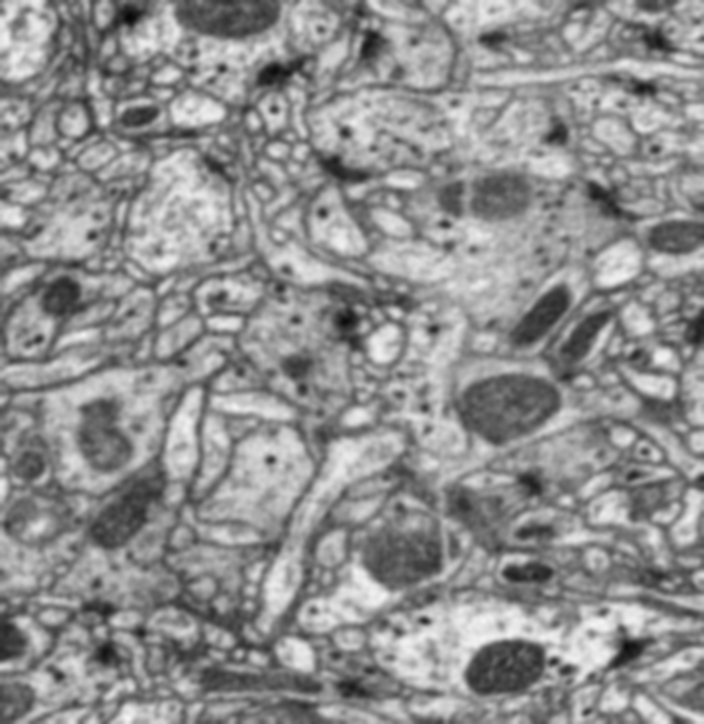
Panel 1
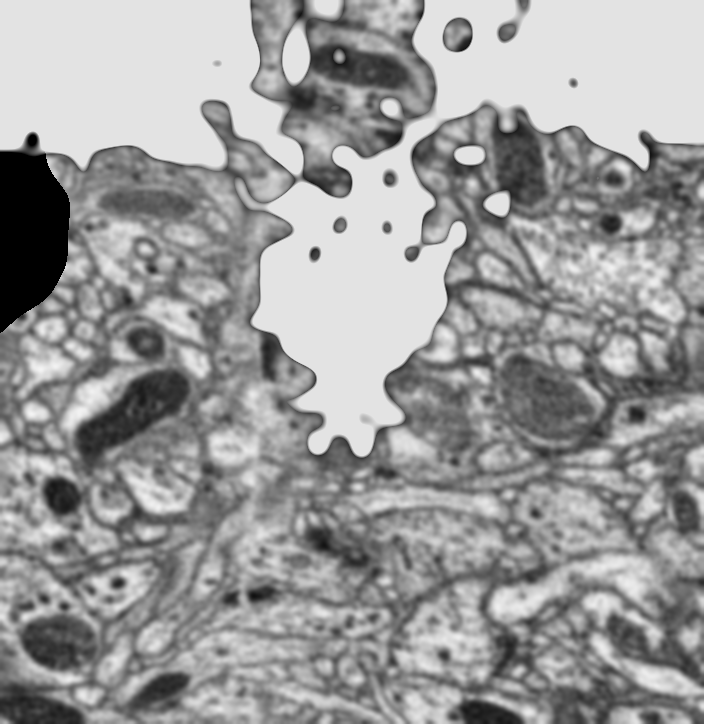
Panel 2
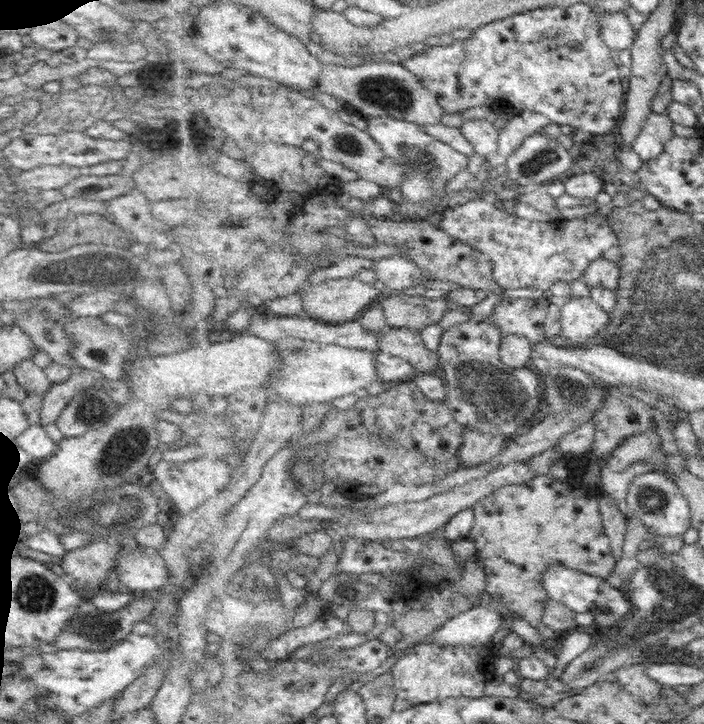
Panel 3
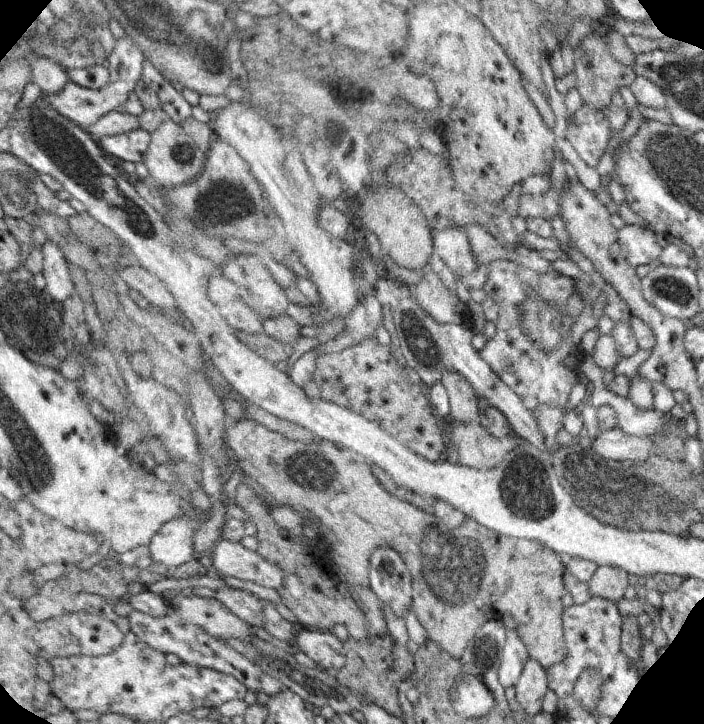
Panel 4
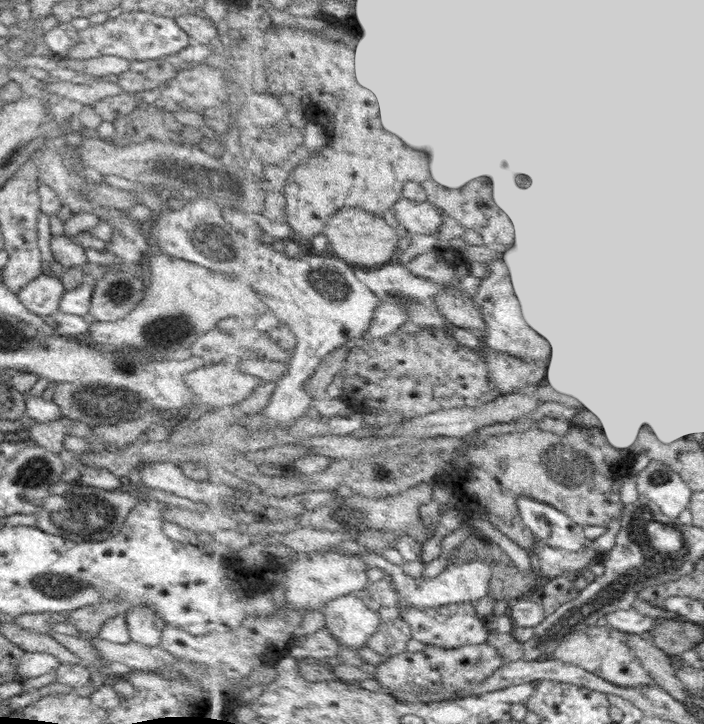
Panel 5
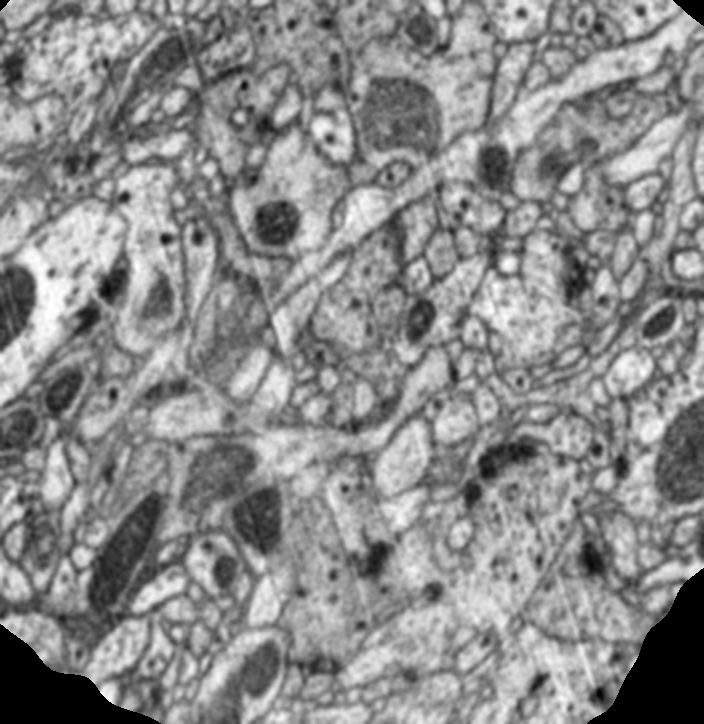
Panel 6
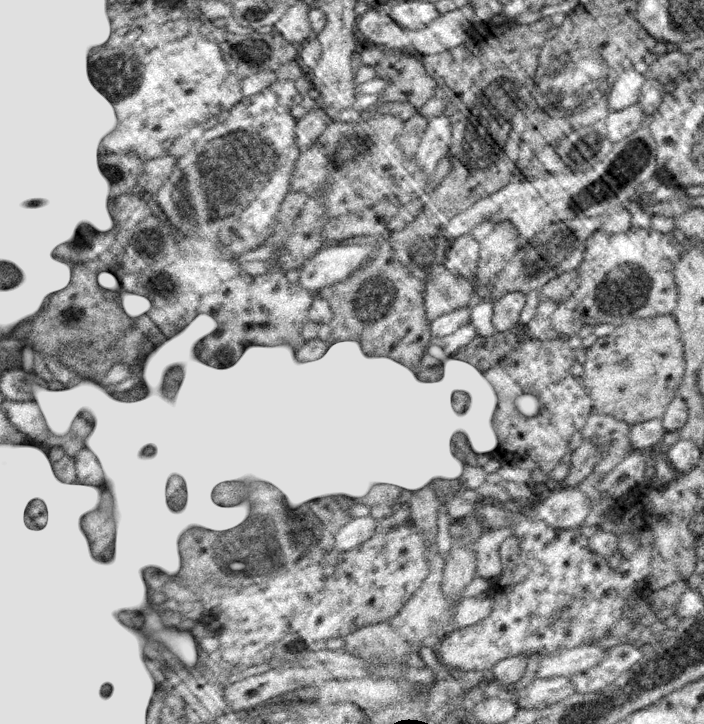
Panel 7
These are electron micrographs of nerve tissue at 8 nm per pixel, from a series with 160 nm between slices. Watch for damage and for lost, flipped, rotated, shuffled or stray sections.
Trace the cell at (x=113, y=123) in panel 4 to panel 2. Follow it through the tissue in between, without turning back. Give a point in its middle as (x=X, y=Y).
(x=51, y=329)

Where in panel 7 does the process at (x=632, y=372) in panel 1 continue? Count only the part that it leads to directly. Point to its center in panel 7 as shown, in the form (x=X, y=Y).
(x=15, y=384)

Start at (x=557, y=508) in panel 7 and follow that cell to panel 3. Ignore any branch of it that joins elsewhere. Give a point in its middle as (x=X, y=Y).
(x=485, y=136)

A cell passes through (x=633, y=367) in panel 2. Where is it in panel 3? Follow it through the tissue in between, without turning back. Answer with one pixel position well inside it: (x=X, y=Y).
(x=582, y=318)

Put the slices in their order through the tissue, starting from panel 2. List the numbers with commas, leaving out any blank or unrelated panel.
2, 3, 5, 4, 6, 1, 7

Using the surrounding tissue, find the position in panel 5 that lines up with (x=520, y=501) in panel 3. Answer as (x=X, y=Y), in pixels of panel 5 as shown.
(x=535, y=453)

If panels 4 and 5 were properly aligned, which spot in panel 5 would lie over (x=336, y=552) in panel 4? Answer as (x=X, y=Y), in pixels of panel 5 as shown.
(x=479, y=520)

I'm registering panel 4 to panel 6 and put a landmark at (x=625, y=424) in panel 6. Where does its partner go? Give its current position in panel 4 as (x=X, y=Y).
(x=617, y=201)

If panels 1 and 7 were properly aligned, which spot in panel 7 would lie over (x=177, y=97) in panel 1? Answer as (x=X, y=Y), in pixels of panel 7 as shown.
(x=589, y=515)

